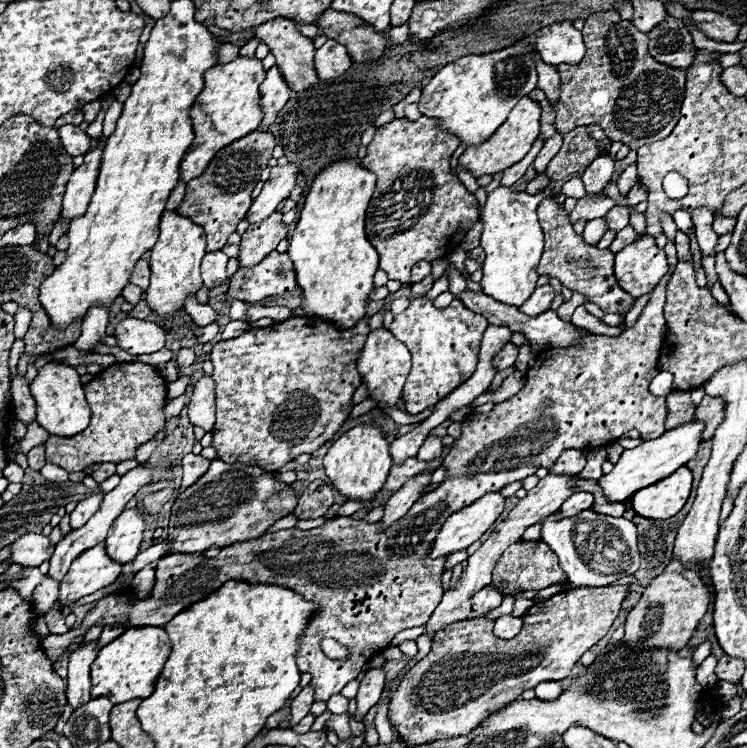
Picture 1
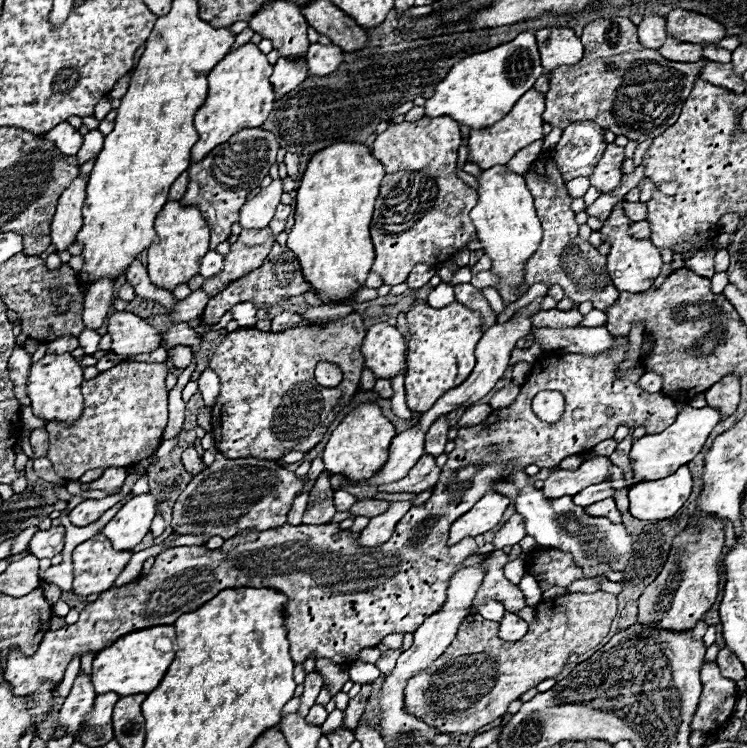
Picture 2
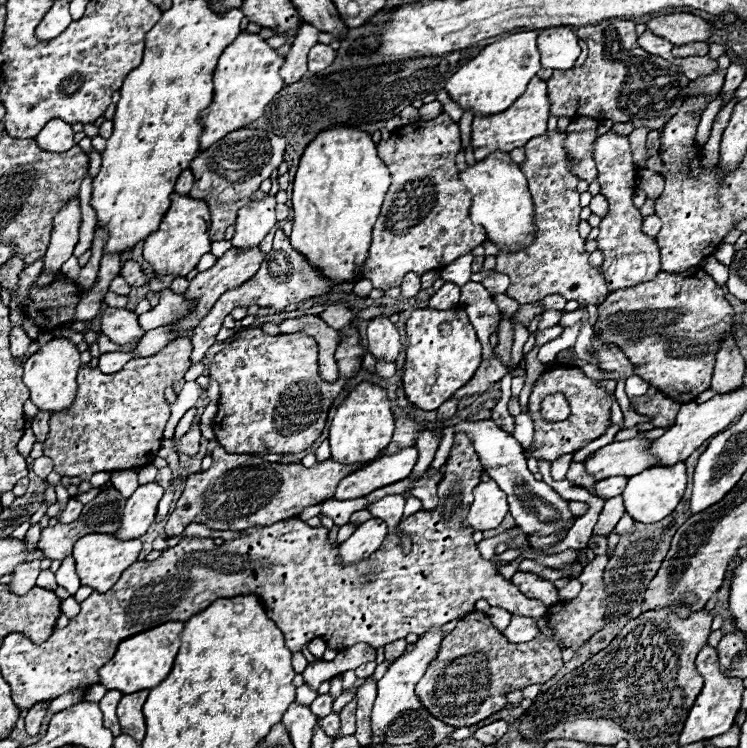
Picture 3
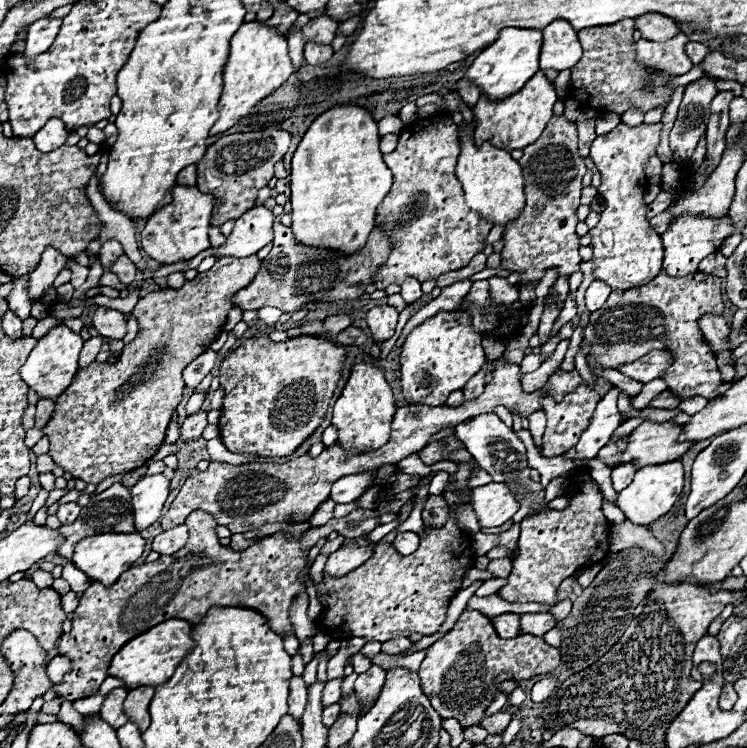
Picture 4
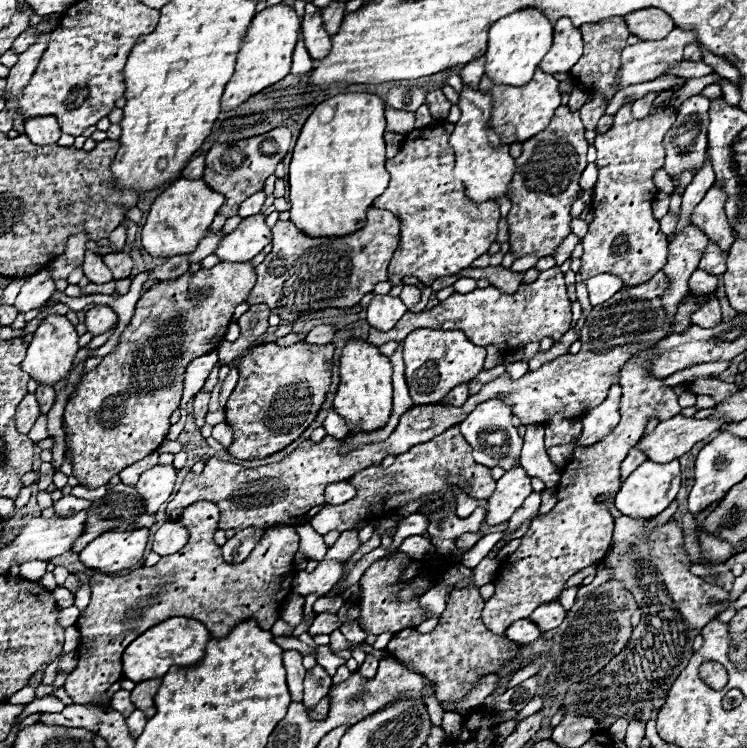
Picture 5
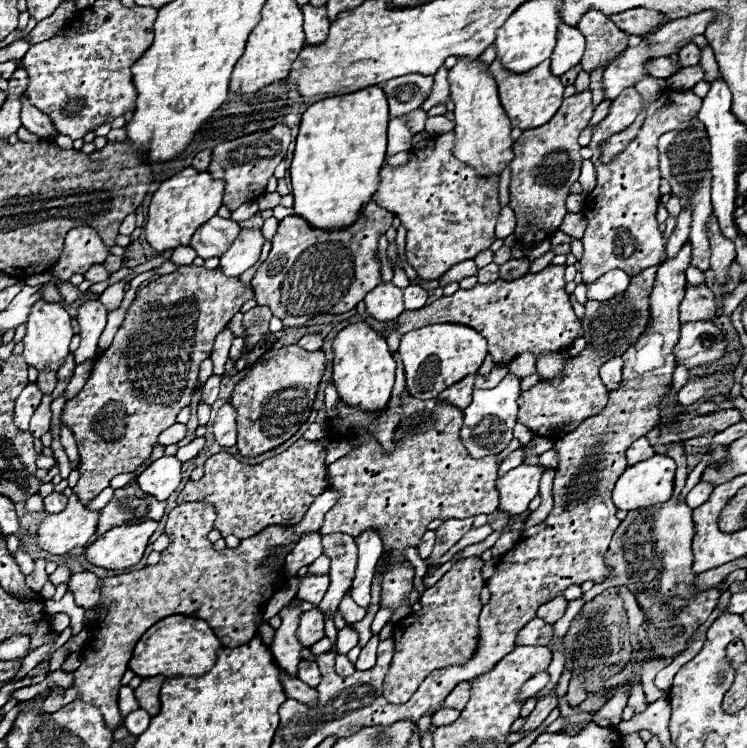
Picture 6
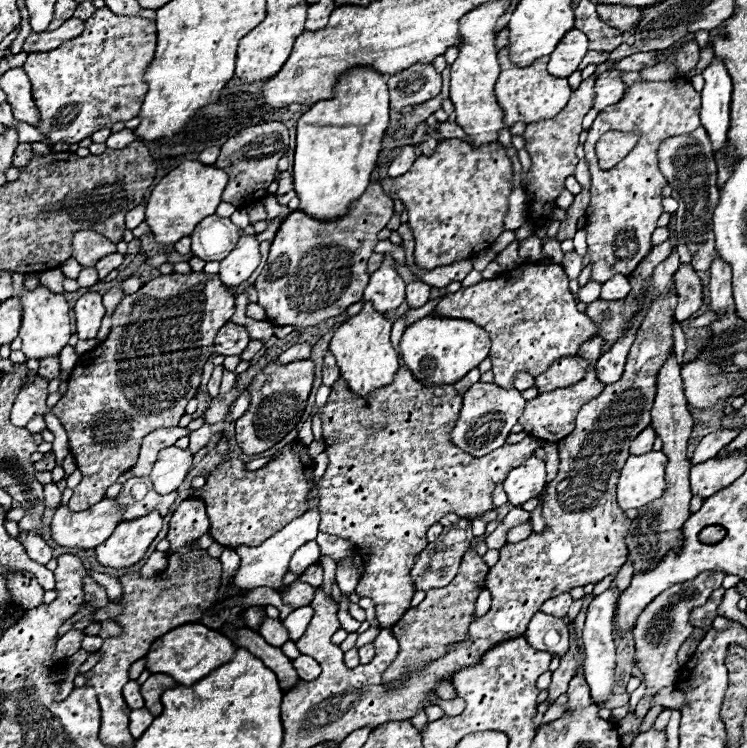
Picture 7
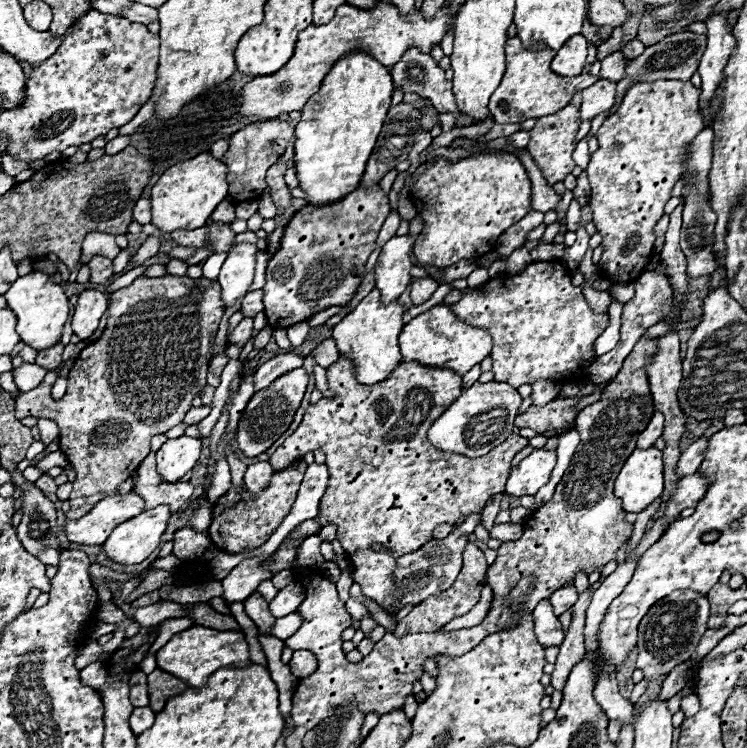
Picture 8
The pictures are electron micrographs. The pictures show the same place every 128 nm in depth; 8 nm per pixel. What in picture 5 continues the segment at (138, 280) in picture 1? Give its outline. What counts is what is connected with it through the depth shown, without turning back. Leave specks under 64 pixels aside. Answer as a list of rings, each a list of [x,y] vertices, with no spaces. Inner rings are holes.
[[[126,252],[106,254],[102,260],[104,260],[104,264],[112,270],[112,276],[114,276],[116,280],[122,280],[122,278],[128,278],[128,276],[130,276],[132,258],[130,258]]]

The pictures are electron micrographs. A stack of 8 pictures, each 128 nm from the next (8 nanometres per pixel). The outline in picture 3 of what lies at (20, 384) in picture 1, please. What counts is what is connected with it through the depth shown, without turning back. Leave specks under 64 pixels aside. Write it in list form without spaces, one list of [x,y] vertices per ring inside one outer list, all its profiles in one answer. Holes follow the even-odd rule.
[[[12,326],[12,332],[10,332],[10,350],[12,350],[12,354],[16,354],[16,358],[26,352],[30,342],[32,340],[26,336],[22,326]]]

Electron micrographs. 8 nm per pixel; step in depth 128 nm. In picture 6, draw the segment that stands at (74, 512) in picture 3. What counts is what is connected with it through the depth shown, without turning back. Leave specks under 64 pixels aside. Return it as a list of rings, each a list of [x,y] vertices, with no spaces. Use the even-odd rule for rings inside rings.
[[[108,486],[108,488],[98,496],[98,498],[94,498],[94,500],[92,500],[92,504],[88,504],[88,508],[90,508],[90,510],[92,510],[92,508],[94,508],[94,510],[102,510],[102,508],[110,502],[110,498],[112,498],[112,496],[114,496],[114,488],[110,488],[110,486]],[[52,492],[44,498],[44,510],[46,512],[60,512],[60,510],[64,510],[64,504],[68,504],[68,498],[60,492]]]

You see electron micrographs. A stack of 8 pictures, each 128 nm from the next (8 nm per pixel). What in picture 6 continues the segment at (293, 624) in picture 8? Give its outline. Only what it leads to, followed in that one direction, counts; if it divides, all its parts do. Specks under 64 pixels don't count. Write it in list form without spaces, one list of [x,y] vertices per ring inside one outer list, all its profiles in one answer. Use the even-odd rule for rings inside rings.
[[[318,608],[302,612],[300,614],[300,624],[296,630],[296,638],[302,646],[310,648],[314,642],[318,642],[324,636],[324,618]]]

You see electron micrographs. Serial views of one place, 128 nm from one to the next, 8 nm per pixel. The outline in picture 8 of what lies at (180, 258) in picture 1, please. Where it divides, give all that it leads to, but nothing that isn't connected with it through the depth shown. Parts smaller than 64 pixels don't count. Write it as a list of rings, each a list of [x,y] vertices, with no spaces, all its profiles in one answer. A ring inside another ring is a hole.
[[[202,152],[192,160],[178,162],[168,168],[152,188],[152,224],[162,232],[174,230],[194,230],[208,222],[214,208],[226,200],[226,164],[216,160],[210,152]]]

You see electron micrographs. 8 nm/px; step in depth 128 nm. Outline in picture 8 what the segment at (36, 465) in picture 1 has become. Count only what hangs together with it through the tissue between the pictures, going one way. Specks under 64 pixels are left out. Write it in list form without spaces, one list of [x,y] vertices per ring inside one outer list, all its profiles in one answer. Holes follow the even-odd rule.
[[[60,342],[54,344],[52,348],[38,350],[36,364],[42,366],[42,368],[46,368],[46,370],[56,370],[60,366],[60,362],[62,362],[62,350],[64,350],[64,346]]]

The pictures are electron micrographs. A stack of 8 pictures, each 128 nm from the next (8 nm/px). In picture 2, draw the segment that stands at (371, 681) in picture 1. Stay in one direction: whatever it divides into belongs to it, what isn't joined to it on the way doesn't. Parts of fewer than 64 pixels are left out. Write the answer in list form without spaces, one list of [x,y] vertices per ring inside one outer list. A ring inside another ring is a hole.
[[[364,684],[362,690],[348,702],[348,706],[346,706],[346,710],[344,710],[344,726],[346,726],[348,730],[354,730],[354,728],[358,726],[358,720],[360,720],[364,708],[366,708],[368,698],[370,698],[370,690],[372,690],[370,684]]]

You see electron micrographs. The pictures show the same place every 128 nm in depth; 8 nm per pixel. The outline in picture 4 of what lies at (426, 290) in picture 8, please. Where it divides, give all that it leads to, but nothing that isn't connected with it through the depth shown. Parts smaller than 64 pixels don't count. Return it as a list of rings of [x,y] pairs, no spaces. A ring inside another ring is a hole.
[[[408,278],[404,284],[402,284],[402,298],[406,300],[406,304],[414,304],[420,296],[422,296],[422,290],[420,290],[420,282],[416,278]]]

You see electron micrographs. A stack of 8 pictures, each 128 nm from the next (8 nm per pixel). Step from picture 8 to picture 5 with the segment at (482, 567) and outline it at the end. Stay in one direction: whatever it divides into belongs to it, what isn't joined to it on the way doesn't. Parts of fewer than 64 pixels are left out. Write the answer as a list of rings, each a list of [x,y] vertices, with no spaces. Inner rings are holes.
[[[462,564],[450,566],[442,576],[438,584],[442,586],[458,586],[464,580],[470,580],[466,588],[452,588],[448,594],[446,610],[440,616],[438,626],[428,632],[420,634],[416,628],[406,628],[394,634],[386,650],[398,658],[402,666],[408,666],[414,672],[428,674],[428,680],[436,682],[436,698],[440,702],[452,702],[460,700],[468,694],[472,684],[480,680],[484,674],[496,672],[502,664],[518,656],[518,644],[492,634],[482,624],[480,612],[484,608],[484,600],[478,594],[478,588],[474,586],[474,572]]]

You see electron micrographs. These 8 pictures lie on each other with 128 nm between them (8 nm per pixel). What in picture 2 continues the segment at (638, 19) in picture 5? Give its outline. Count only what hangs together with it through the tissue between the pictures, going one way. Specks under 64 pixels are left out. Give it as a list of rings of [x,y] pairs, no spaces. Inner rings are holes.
[[[682,8],[666,14],[666,32],[672,38],[690,44],[716,44],[726,38],[726,30],[722,24],[704,14],[688,12]]]

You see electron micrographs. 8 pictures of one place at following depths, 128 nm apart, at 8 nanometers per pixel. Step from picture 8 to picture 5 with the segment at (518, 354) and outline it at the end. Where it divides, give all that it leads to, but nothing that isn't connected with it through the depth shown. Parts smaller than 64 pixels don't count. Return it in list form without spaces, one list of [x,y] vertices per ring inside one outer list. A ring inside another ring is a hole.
[[[558,266],[548,268],[540,272],[536,282],[520,284],[514,294],[504,294],[494,286],[476,288],[468,294],[454,292],[450,298],[442,300],[430,310],[406,312],[388,332],[370,328],[368,342],[374,346],[382,346],[390,340],[402,342],[416,328],[460,328],[478,346],[496,346],[500,352],[508,352],[530,342],[540,342],[542,338],[552,338],[556,342],[572,328],[572,310],[566,294],[564,274]]]

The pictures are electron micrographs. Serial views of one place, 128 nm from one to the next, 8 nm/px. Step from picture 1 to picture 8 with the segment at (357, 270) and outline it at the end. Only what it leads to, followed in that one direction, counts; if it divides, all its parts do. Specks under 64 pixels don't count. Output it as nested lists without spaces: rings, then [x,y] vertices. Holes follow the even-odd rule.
[[[354,50],[350,54],[344,54],[330,68],[326,78],[322,80],[320,90],[302,108],[302,118],[296,124],[296,132],[294,132],[296,134],[294,162],[296,162],[300,188],[308,192],[308,202],[312,202],[314,206],[324,206],[324,202],[336,202],[344,198],[344,194],[350,194],[352,190],[358,188],[360,174],[364,172],[364,166],[382,130],[386,112],[390,110],[392,92],[394,92],[394,84],[392,84],[390,70],[364,50]]]

